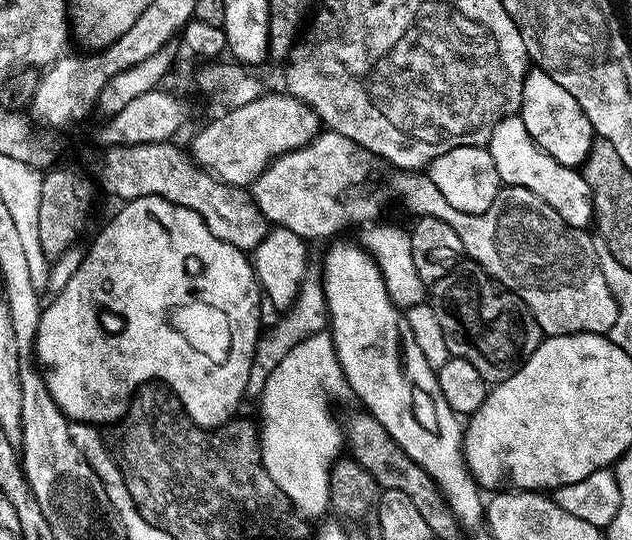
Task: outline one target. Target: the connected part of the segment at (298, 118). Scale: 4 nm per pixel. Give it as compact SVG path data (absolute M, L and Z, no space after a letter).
M266 92L251 103L219 113L188 145L194 161L220 181L246 188L280 156L309 146L320 133L318 114L290 93L281 93Z

